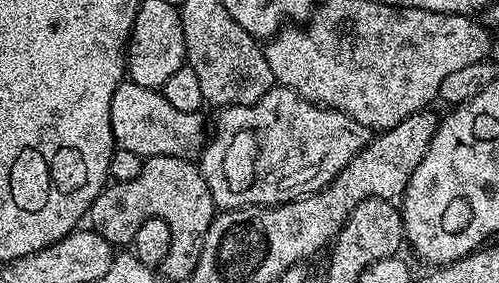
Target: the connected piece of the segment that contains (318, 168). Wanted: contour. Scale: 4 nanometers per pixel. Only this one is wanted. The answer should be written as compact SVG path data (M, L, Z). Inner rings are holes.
M280 84L267 91L265 97L259 99L258 102L249 106L221 108L218 109L216 116L219 117L215 120L215 128L213 124L209 132L209 139L201 155L198 157L197 163L199 165L199 171L202 172L207 180L209 194L213 194L213 202L215 203L216 209L219 210L250 208L252 206L274 208L276 204L287 204L291 200L300 200L303 196L310 196L311 193L319 191L319 189L328 184L373 139L372 129L363 127L361 122L349 118L345 113L337 111L336 108L326 108L323 105L314 104L311 100L306 100L302 96L299 96L293 89Z

